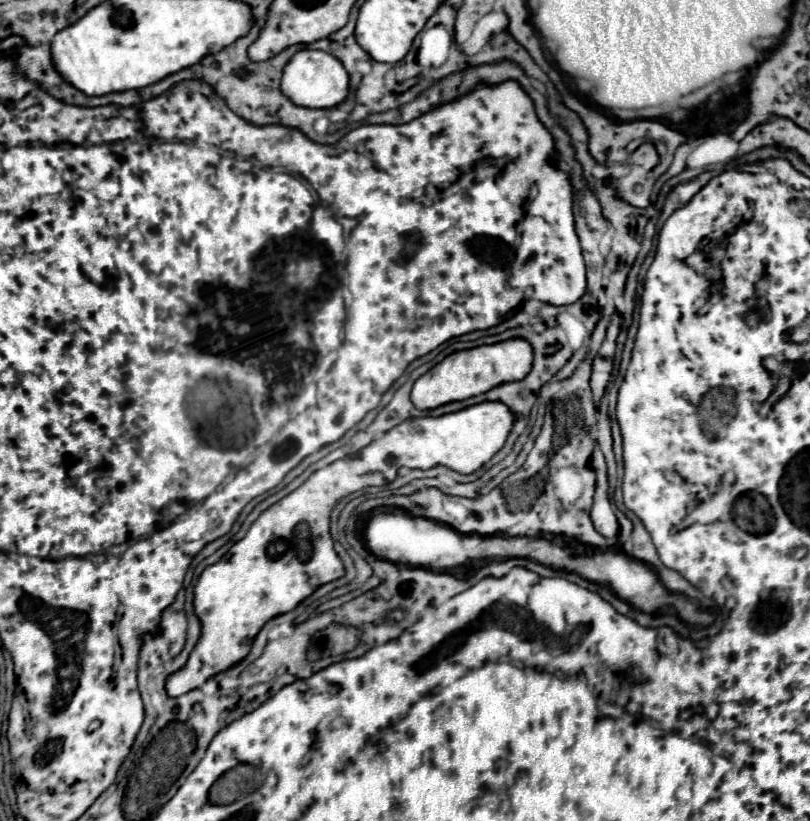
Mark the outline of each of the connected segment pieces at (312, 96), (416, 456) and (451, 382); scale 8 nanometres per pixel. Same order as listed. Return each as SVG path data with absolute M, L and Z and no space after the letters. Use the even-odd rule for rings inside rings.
M298 50L282 70L280 90L288 96L296 106L304 108L332 108L338 106L348 96L348 72L342 62L332 54L322 50Z
M482 402L438 418L426 416L426 418L404 420L402 424L388 430L382 438L362 448L358 454L336 460L326 468L314 472L300 488L296 488L292 494L288 494L286 498L282 498L280 502L264 510L258 516L258 520L250 526L248 534L240 542L236 542L220 562L208 566L200 574L194 586L194 612L202 622L202 634L198 638L198 644L190 652L188 662L166 678L168 696L176 698L194 688L200 688L214 674L224 672L226 668L238 664L248 654L254 636L270 618L294 610L304 598L308 598L314 592L314 586L308 584L310 578L316 576L324 584L344 576L342 560L334 552L332 538L330 538L330 510L338 504L340 498L344 498L350 492L362 490L366 486L382 486L392 482L396 478L398 468L402 466L420 468L420 470L446 466L458 474L472 474L504 446L512 422L514 422L514 414L502 402Z
M512 338L492 346L454 352L414 382L412 404L418 410L430 410L448 402L466 400L484 394L500 384L522 380L530 372L530 368L532 368L532 346L522 338Z

